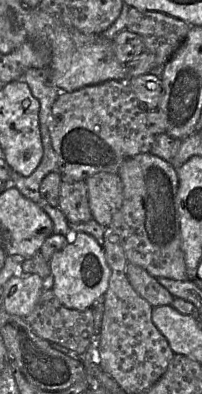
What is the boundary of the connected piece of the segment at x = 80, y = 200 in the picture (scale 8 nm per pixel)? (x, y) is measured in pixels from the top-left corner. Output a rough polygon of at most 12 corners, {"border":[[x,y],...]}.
{"border":[[62,180],[58,208],[71,224],[92,220],[86,182]]}

